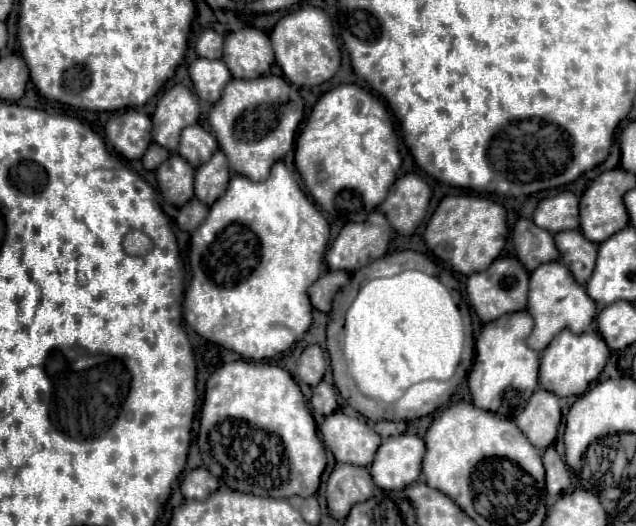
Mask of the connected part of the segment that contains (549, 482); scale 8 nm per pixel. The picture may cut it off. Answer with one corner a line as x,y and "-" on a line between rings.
552,445
542,453
542,461
546,467
546,491
548,491
548,495
556,497
564,489
570,487
570,469
560,459
560,455
556,453
556,449

